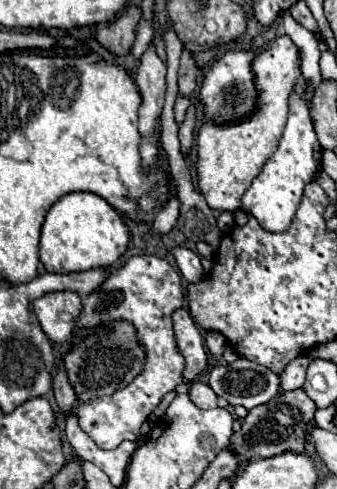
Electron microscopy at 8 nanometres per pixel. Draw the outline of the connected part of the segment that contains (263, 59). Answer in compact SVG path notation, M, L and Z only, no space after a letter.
M280 36L258 52L252 64L258 88L258 108L254 116L238 124L204 124L198 132L198 188L208 206L218 212L234 212L240 198L272 156L288 116L288 96L300 76L300 52L288 36Z

